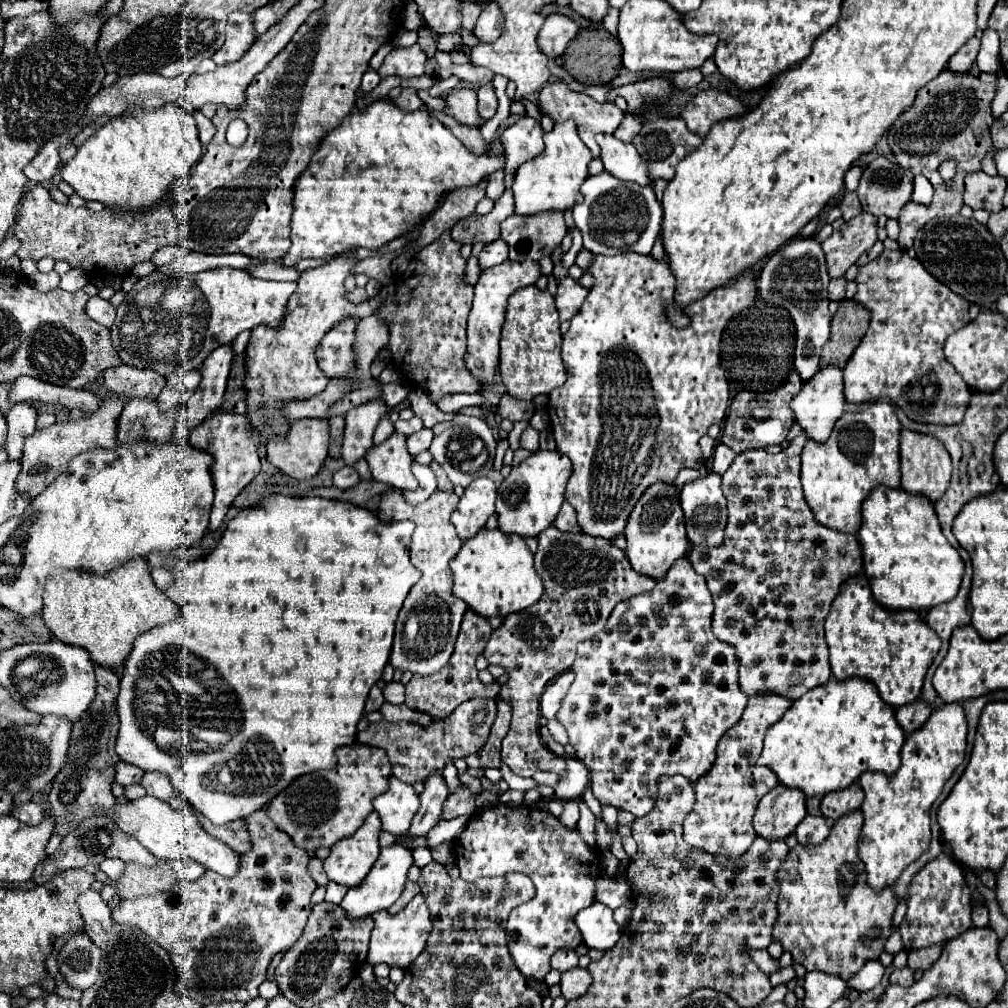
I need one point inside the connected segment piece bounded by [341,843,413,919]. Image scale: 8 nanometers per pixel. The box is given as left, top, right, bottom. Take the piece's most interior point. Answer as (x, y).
(387, 880)

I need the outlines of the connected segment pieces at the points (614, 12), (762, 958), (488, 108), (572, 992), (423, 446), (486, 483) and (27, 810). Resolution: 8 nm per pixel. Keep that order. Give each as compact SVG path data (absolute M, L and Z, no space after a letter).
M609 7L607 15L605 15L605 19L603 19L603 27L605 27L607 31L611 31L611 33L617 33L617 17L619 17L619 9Z
M757 949L757 951L749 951L749 953L751 953L753 961L757 963L757 967L759 967L765 975L771 975L771 973L775 973L775 971L781 969L781 967L779 967L779 959L773 959L773 957L767 953L767 949Z
M483 85L479 89L479 113L485 121L497 113L497 95L493 85Z
M573 967L573 969L561 973L561 993L567 1001L585 995L589 985L591 985L591 975L587 969Z
M421 429L421 431L417 431L417 433L413 433L413 435L407 437L407 449L415 457L421 451L427 451L429 445L431 445L431 441L433 441L433 431L431 429Z
M489 477L473 479L473 483L465 489L457 509L451 513L457 535L463 541L471 539L485 525L489 515L495 513L495 499L497 487Z
M27 801L27 803L21 803L21 805L13 807L11 815L15 815L21 823L37 825L43 819L43 807L37 805L37 803L33 803L33 801Z

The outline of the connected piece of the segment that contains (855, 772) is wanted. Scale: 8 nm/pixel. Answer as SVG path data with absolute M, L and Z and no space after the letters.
M831 677L829 683L813 687L813 691L807 691L801 699L793 701L783 719L777 725L769 727L769 731L765 733L765 747L757 763L773 769L779 783L787 787L797 787L805 791L807 797L813 797L845 789L855 783L857 777L865 771L881 771L891 775L901 765L903 741L905 731L895 719L895 709L881 699L873 683L861 677L849 677L845 681Z

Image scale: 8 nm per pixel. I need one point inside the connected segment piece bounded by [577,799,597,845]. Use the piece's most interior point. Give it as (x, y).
(586, 824)

